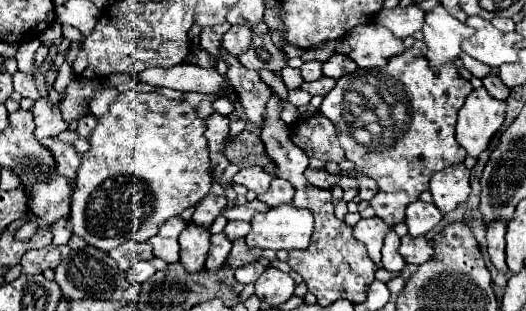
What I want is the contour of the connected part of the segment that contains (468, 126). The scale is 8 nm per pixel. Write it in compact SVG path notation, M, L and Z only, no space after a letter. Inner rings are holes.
M477 88L459 108L457 118L457 142L467 150L469 156L477 158L487 146L491 136L501 128L505 120L505 102L491 98L487 90Z

